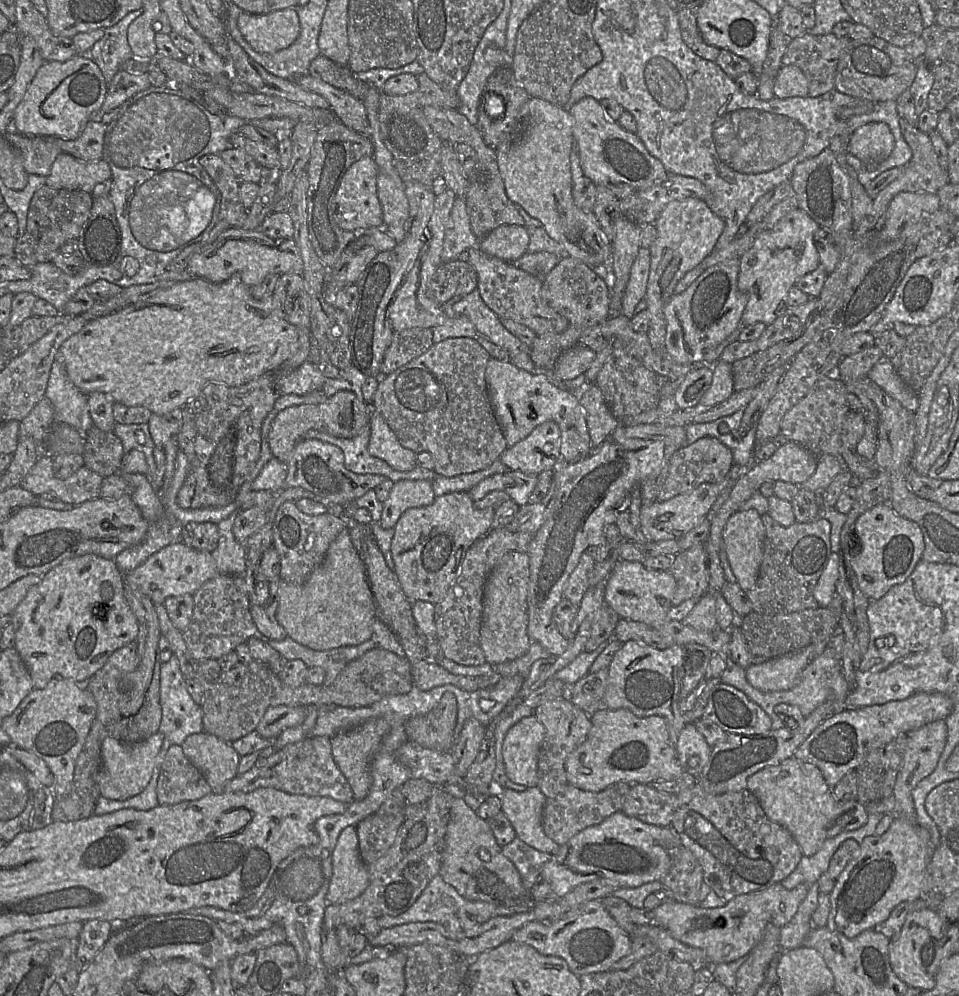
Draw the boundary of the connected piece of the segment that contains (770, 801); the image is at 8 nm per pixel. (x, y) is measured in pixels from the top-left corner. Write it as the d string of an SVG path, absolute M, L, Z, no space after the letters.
M791 757L779 765L768 766L751 775L747 788L759 801L766 816L786 828L804 856L814 855L824 841L843 832L853 831L868 821L865 805L855 801L837 801L822 772L813 764Z

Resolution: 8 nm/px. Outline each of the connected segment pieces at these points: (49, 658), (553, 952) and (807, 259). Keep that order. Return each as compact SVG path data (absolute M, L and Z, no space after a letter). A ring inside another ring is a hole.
M85 554L67 558L45 573L42 576L41 581L28 590L26 596L11 613L11 625L15 633L14 648L17 650L22 661L26 665L31 676L32 685L35 689L43 689L48 682L55 677L71 679L78 684L85 684L105 665L106 661L114 651L133 641L137 637L139 631L139 622L125 598L124 574L119 571L114 559L106 559L94 554ZM96 605L98 605L98 609L94 612L93 608Z
M599 900L585 902L573 914L555 921L527 922L511 940L531 946L541 955L562 958L576 976L610 970L614 963L630 953L632 945L631 937L618 926ZM532 933L540 933L543 937L536 940Z
M798 208L756 237L752 247L740 258L737 286L748 297L741 318L743 326L757 322L768 326L785 313L790 289L798 279L815 270L820 264L814 241L819 228L806 212Z

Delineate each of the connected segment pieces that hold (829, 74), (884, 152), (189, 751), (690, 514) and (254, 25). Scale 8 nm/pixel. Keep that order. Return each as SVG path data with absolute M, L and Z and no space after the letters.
M806 31L801 36L789 41L782 57L782 66L798 66L808 81L808 96L821 96L835 88L837 65L850 41L850 37L837 37L832 32L825 35L812 35Z
M871 122L856 129L848 139L848 153L857 157L865 168L885 161L894 149L895 140L884 122Z
M201 732L188 736L181 746L185 756L207 780L212 793L227 790L227 784L238 773L241 758L232 744Z
M733 464L727 476L718 483L702 483L693 490L679 494L663 502L653 501L643 504L640 510L640 530L650 541L678 540L695 528L706 517L717 496L727 486L739 479L743 468Z
M296 7L268 14L243 11L237 24L244 39L259 53L276 53L288 48L301 32Z

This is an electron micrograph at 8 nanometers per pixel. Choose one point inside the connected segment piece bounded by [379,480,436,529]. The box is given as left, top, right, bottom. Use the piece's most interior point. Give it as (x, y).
(405, 494)

